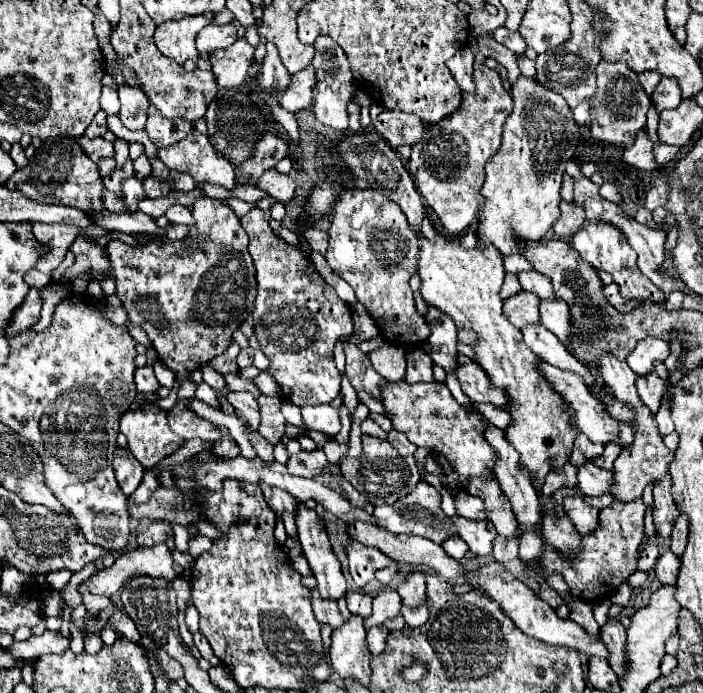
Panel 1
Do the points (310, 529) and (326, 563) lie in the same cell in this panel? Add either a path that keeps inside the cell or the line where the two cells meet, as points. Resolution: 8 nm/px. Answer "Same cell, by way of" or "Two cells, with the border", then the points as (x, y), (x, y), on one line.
Same cell, by way of (323, 544)

